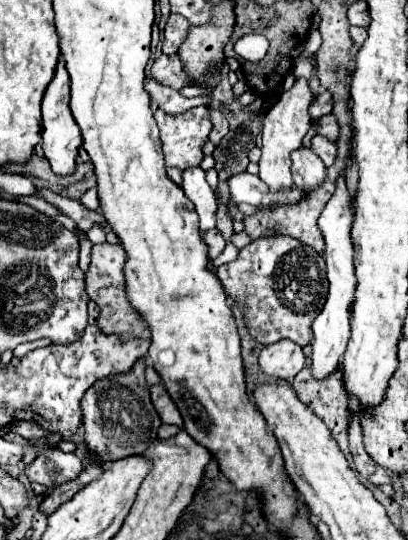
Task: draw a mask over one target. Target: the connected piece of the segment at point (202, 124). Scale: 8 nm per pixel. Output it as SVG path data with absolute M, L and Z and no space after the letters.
M193 107L181 115L167 115L157 109L155 121L161 131L167 167L189 169L201 165L203 145L209 141L209 133L213 129L209 107Z

